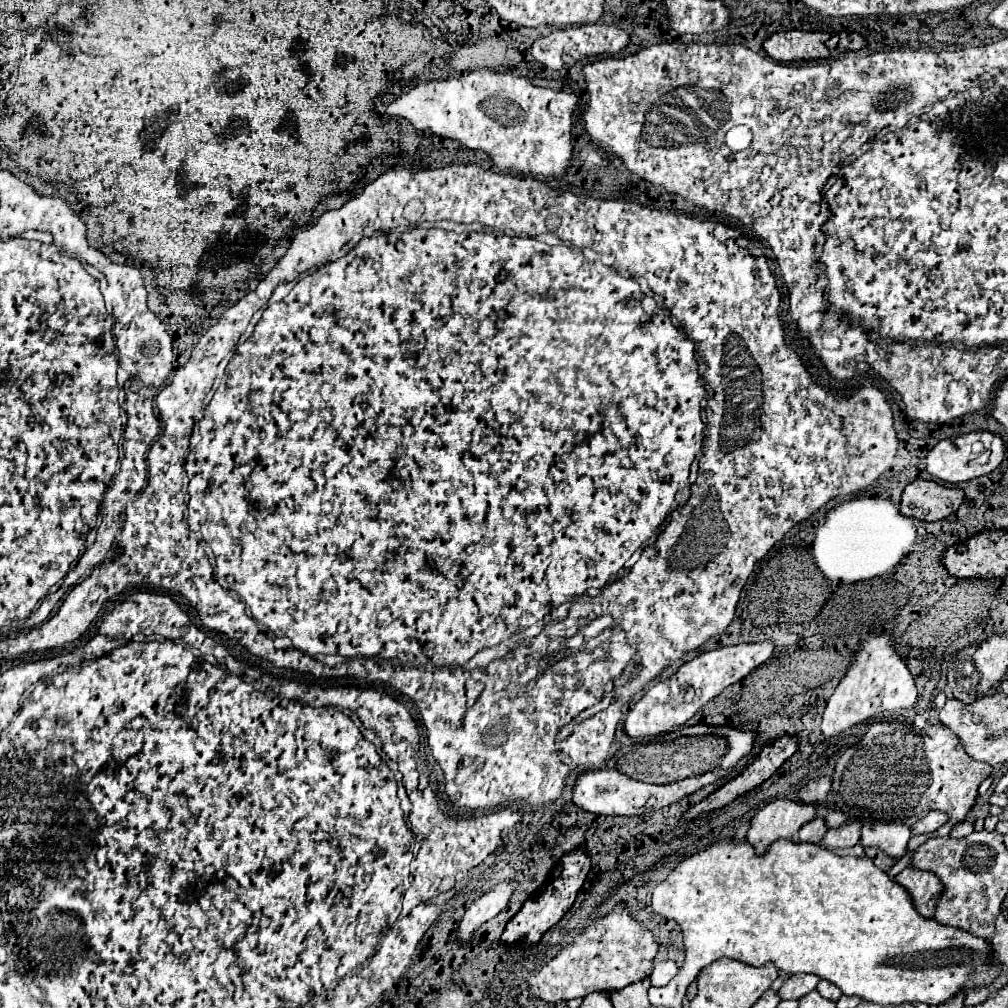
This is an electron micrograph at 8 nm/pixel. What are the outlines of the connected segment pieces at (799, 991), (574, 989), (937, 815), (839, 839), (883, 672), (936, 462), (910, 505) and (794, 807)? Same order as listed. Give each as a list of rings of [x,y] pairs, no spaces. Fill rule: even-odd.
[[[791,974],[783,982],[783,986],[779,988],[779,996],[781,996],[781,1000],[797,1000],[797,998],[805,996],[807,992],[815,990],[817,982],[819,982],[819,976],[811,976],[811,974]]]
[[[617,904],[603,920],[591,924],[581,936],[565,946],[547,966],[527,978],[531,994],[547,1002],[583,998],[591,992],[613,992],[633,982],[647,978],[657,956],[657,942],[653,934],[637,924],[623,904]]]
[[[931,810],[927,812],[915,826],[913,826],[913,834],[927,834],[927,832],[933,832],[937,830],[939,826],[943,826],[945,822],[949,820],[949,816],[941,810]]]
[[[847,822],[839,828],[831,828],[825,838],[821,840],[821,846],[827,850],[843,850],[843,848],[851,848],[859,842],[861,836],[861,824],[859,822]]]
[[[891,634],[871,636],[867,642],[863,642],[861,650],[853,658],[849,672],[845,674],[845,678],[839,682],[833,696],[829,698],[823,712],[821,732],[825,738],[833,738],[879,712],[911,708],[915,702],[917,702],[915,680],[907,670],[907,666],[903,664],[903,660],[899,658],[899,654],[893,650]]]
[[[971,432],[971,434],[963,434],[963,436],[955,436],[955,438],[947,438],[947,440],[941,440],[937,446],[933,446],[929,452],[927,452],[927,458],[925,458],[925,466],[927,466],[927,472],[943,482],[967,482],[967,480],[973,480],[973,478],[979,478],[979,476],[985,476],[989,472],[993,472],[1001,460],[1003,460],[1003,442],[1001,438],[997,438],[995,434],[991,432]],[[983,450],[991,450],[991,458],[985,466],[971,466],[969,462],[975,460],[979,456],[979,452]]]
[[[915,480],[903,490],[901,512],[919,520],[941,520],[957,512],[963,502],[961,488],[949,488],[933,480]]]
[[[775,800],[759,810],[747,832],[747,842],[757,854],[769,850],[769,846],[781,838],[793,838],[803,824],[815,818],[815,806],[793,800]]]

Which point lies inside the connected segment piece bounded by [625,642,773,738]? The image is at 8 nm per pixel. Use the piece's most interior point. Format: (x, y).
(669, 704)

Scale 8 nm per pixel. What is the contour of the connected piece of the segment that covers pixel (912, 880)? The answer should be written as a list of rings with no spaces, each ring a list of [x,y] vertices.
[[[909,866],[895,876],[895,882],[905,886],[907,892],[911,892],[911,898],[915,900],[915,906],[923,916],[935,916],[939,896],[943,896],[943,882],[935,872]]]

